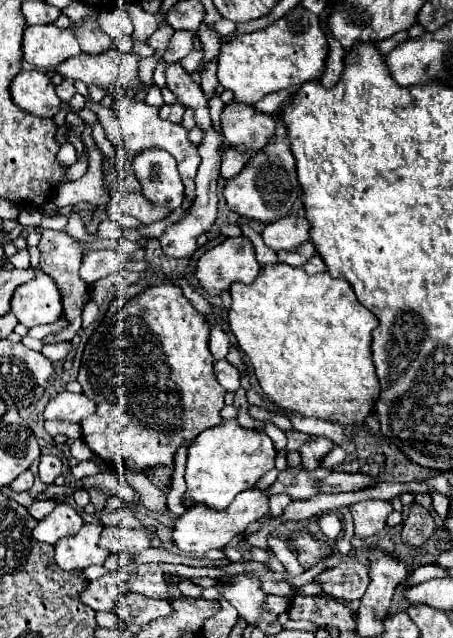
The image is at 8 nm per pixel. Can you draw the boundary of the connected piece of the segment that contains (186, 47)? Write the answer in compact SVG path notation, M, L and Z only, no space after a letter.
M176 30L174 36L170 38L170 44L168 44L168 48L166 48L162 58L168 64L178 64L180 58L184 58L192 50L192 46L194 46L192 38L194 38L194 34L188 34L186 30Z

